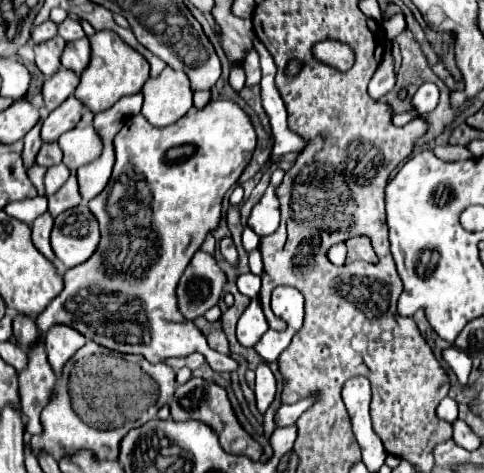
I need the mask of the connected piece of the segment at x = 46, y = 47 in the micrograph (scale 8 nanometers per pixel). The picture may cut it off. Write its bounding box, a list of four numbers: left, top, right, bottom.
[34,36,66,78]

